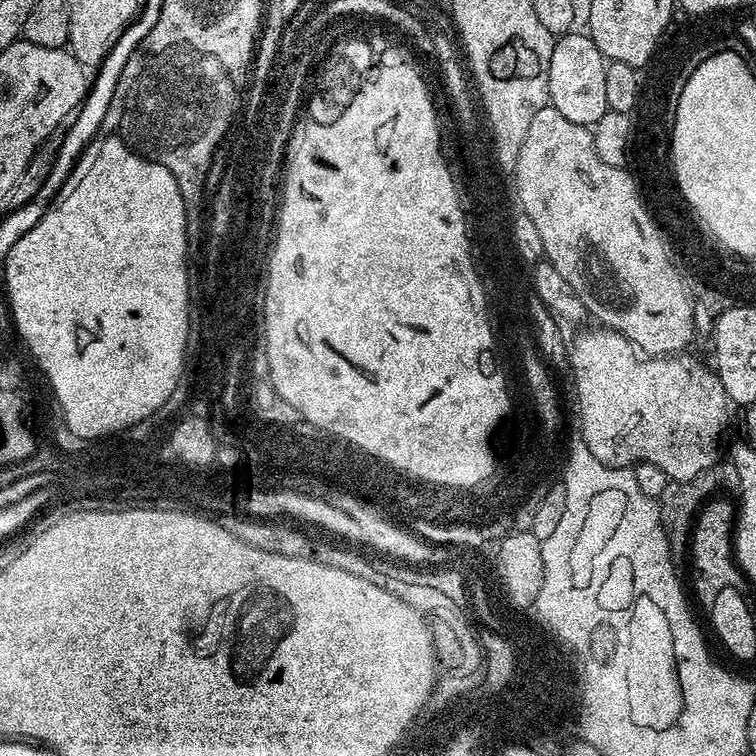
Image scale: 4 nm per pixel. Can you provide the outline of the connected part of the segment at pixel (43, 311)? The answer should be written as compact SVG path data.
M109 135L95 145L96 153L88 164L88 169L80 176L80 181L63 193L60 205L49 207L44 216L24 237L15 242L8 257L2 264L4 284L8 287L7 303L15 331L24 331L20 338L32 340L34 352L48 367L48 377L56 380L56 393L66 410L67 420L94 420L98 428L118 428L120 420L136 420L144 406L150 410L152 404L160 404L160 399L168 396L168 380L176 380L178 370L178 350L184 348L184 282L190 277L190 245L187 214L183 208L182 193L174 174L166 166L132 151L119 135Z

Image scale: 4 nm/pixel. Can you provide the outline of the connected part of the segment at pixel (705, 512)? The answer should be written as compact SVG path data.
M713 498L696 513L690 537L690 564L692 560L692 568L696 571L696 596L704 606L710 606L722 590L740 588L745 583L746 577L733 553L736 523L737 509L728 498Z

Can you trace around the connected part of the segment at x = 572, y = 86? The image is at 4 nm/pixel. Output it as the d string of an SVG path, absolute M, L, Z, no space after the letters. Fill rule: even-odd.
M583 31L567 32L553 43L548 75L548 98L551 107L556 108L562 118L570 118L570 122L591 126L598 122L598 118L602 118L602 114L609 112L606 102L605 63L598 46L594 46L594 42Z

